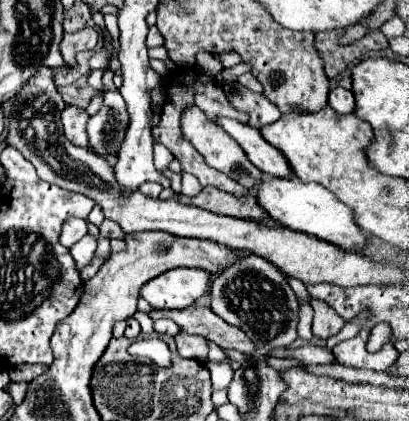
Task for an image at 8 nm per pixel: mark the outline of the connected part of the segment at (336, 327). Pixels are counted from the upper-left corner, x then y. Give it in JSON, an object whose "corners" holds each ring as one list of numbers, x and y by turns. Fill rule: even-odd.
{"corners":[[311,300,309,302,315,310,315,318,313,318,313,334,317,338,331,338,335,334,341,332,341,328,345,326,345,320,341,316,337,316,337,312,333,312,333,308,329,308,329,304,321,302,321,300]]}

